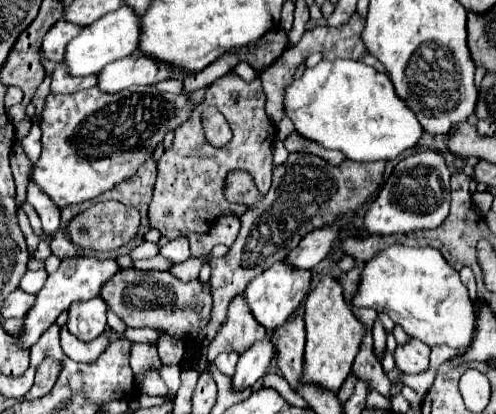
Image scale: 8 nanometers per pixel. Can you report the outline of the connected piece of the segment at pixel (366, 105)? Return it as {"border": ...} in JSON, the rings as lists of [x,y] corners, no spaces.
{"border":[[[323,59],[315,67],[307,67],[301,77],[295,77],[291,85],[285,87],[283,109],[301,137],[315,141],[325,149],[337,149],[351,161],[391,161],[403,155],[403,151],[415,147],[415,143],[423,135],[419,121],[409,111],[405,101],[393,95],[393,83],[389,81],[389,77],[385,73],[377,73],[373,67],[359,61]]]}

